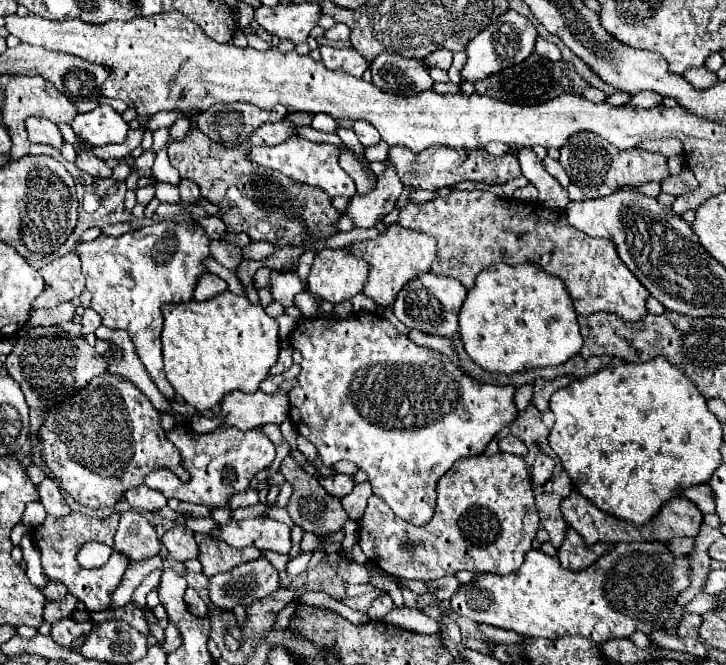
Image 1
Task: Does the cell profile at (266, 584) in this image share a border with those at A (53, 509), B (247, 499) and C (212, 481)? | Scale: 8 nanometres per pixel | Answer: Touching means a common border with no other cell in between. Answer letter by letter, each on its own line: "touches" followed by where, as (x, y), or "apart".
A: apart
B: apart
C: apart

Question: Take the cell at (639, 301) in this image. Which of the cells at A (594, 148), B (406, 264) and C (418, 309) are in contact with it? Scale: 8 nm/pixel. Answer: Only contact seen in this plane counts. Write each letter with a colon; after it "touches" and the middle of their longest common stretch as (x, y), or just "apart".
A: apart
B: touches (426, 234)
C: touches (450, 277)

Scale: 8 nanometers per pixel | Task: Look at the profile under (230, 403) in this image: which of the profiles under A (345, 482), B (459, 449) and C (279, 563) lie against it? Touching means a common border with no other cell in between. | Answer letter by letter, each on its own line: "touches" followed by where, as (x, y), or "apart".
A: apart
B: touches (289, 406)
C: apart

